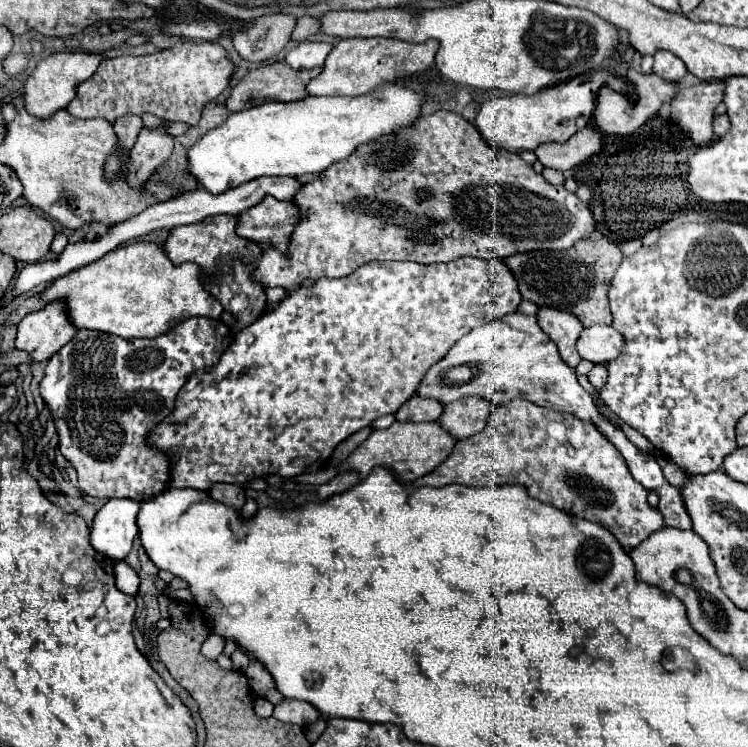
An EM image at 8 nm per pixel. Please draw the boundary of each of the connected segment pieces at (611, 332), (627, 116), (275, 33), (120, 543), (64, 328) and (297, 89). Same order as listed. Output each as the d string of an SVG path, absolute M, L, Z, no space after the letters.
M608 325L584 327L576 341L580 357L594 363L608 363L616 359L622 353L622 347L624 347L622 335Z
M628 59L628 69L626 69L624 79L626 79L626 83L632 85L632 95L630 93L618 93L618 91L612 91L606 87L602 87L598 91L594 121L602 133L608 133L608 135L630 135L630 133L634 133L638 127L642 127L646 123L646 119L650 119L662 107L662 103L670 103L672 97L678 93L676 85L662 81L658 75L654 75L654 73L644 75L644 73L636 71L630 65L630 59Z
M266 15L238 31L232 39L232 45L242 59L260 63L272 59L288 43L294 25L296 17L292 15Z
M108 499L108 503L96 513L90 531L90 545L114 561L126 559L132 549L132 541L138 535L136 513L138 501Z
M54 301L44 309L26 315L18 323L16 349L26 351L32 361L48 361L76 333L78 329L66 315L66 305L62 305L62 301Z
M272 61L268 65L262 65L254 71L250 71L248 75L244 75L238 85L232 89L228 101L226 101L226 107L230 111L242 111L242 109L250 109L250 105L260 105L262 101L298 101L298 99L304 99L308 93L306 93L306 83L310 79L314 79L322 69L316 67L316 69L292 69L288 67L284 61Z

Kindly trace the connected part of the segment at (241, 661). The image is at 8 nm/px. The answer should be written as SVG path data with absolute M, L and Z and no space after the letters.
M236 649L230 657L232 657L232 663L234 663L236 671L246 671L246 667L250 665L250 657L244 649Z

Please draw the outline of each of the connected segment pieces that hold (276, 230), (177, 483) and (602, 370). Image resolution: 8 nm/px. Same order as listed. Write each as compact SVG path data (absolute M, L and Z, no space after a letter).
M264 197L254 209L238 215L236 233L256 243L272 243L276 249L286 251L290 233L298 221L298 209L292 201L278 201Z
M462 257L452 263L410 263L410 261L374 261L366 263L348 277L342 279L318 279L312 287L300 287L296 291L290 291L290 295L272 311L264 313L254 325L248 325L234 337L226 353L222 353L222 361L214 365L214 369L202 369L202 373L192 373L190 381L178 391L176 407L174 411L160 421L150 431L150 447L162 449L170 461L172 461L172 473L170 473L170 485L172 487L192 487L200 491L210 491L216 483L232 483L244 487L256 477L266 475L282 475L282 477L294 477L300 473L306 473L312 465L326 461L338 443L342 443L346 437L356 433L358 429L370 425L374 419L396 413L404 401L408 401L418 383L422 381L424 373L430 365L434 365L460 337L470 333L474 327L490 323L494 319L500 319L508 313L514 313L520 305L522 297L518 293L518 285L514 281L514 275L510 269L498 261L498 259L476 259L476 257Z
M596 365L590 373L588 373L588 381L594 389L602 389L604 383L608 379L608 371L606 371L606 365Z

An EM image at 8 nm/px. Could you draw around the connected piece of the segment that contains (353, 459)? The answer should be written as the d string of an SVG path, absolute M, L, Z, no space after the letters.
M392 423L388 429L372 431L370 437L356 449L352 455L340 465L340 471L354 469L362 479L368 477L368 473L374 467L386 467L390 469L402 483L412 483L430 471L434 471L450 453L456 439L450 437L438 423Z

